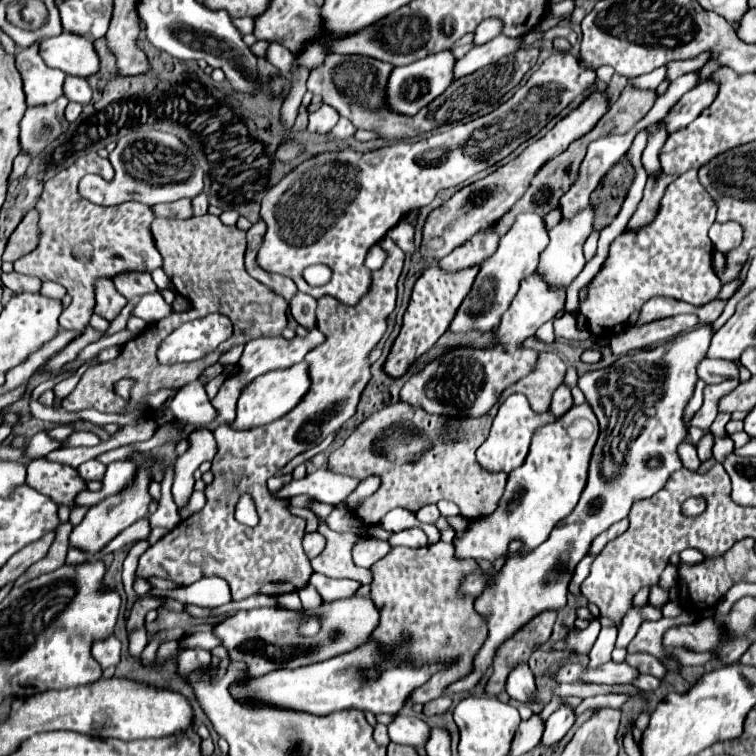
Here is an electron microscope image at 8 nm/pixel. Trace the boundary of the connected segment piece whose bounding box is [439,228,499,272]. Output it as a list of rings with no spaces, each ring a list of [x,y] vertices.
[[[487,228],[479,234],[475,234],[469,242],[455,248],[449,256],[439,260],[439,268],[447,272],[459,272],[467,270],[471,266],[481,266],[499,246],[499,236],[493,232],[493,228]]]

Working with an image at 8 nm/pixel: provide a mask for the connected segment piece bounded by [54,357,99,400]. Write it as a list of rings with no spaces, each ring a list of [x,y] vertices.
[[[93,357],[87,363],[82,365],[72,376],[58,383],[54,387],[55,400],[63,400],[65,397],[67,397],[74,390],[84,372],[89,367],[97,363],[99,363],[98,358]]]

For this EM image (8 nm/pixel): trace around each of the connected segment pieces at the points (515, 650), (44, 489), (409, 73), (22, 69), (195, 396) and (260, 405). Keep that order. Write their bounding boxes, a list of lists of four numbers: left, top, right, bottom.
[[485,612,555,698],[27,458,85,506],[387,50,457,114],[17,44,65,106],[169,380,216,424],[229,364,309,430]]

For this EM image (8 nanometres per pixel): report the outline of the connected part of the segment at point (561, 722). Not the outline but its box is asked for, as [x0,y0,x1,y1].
[539,706,575,746]

